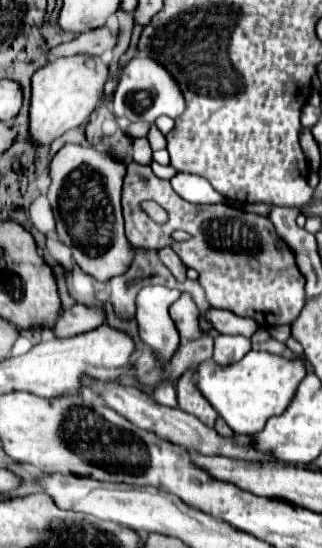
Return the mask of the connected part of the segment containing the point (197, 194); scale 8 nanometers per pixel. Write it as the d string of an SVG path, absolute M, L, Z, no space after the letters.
M178 173L172 177L172 187L174 191L190 201L190 203L224 203L224 197L220 197L218 191L212 189L212 185L200 177L200 175L188 175L188 173Z

